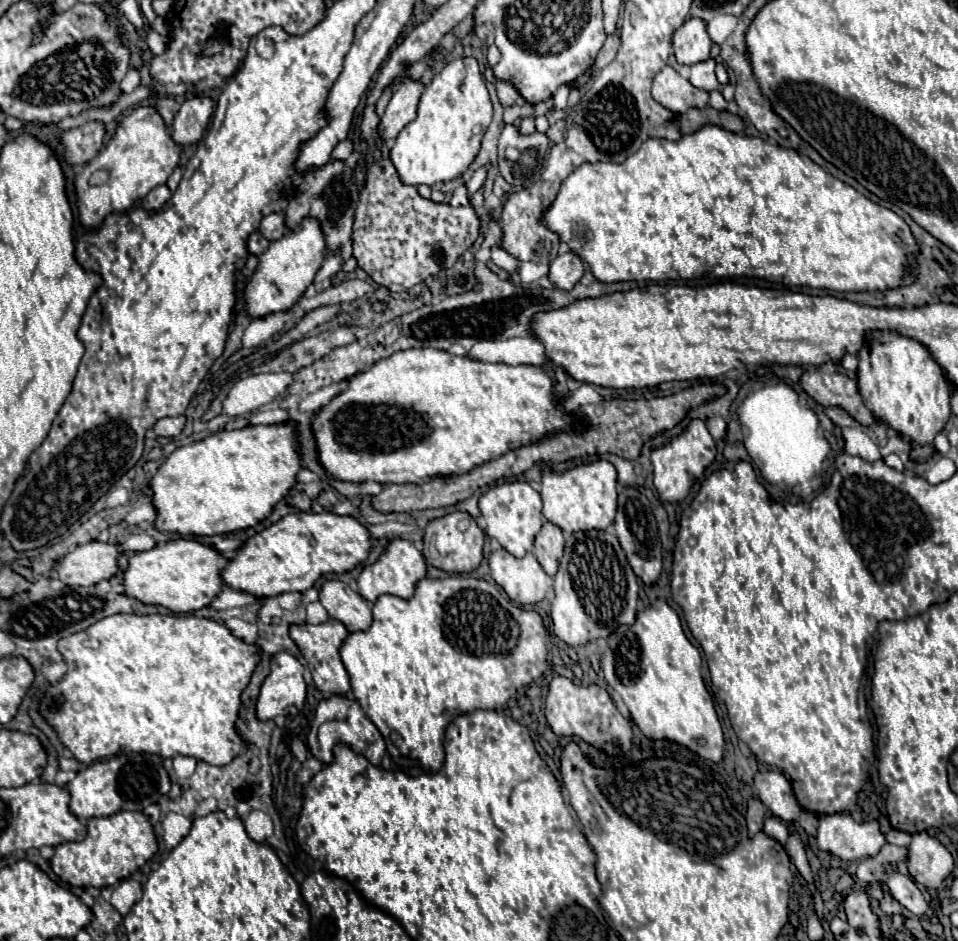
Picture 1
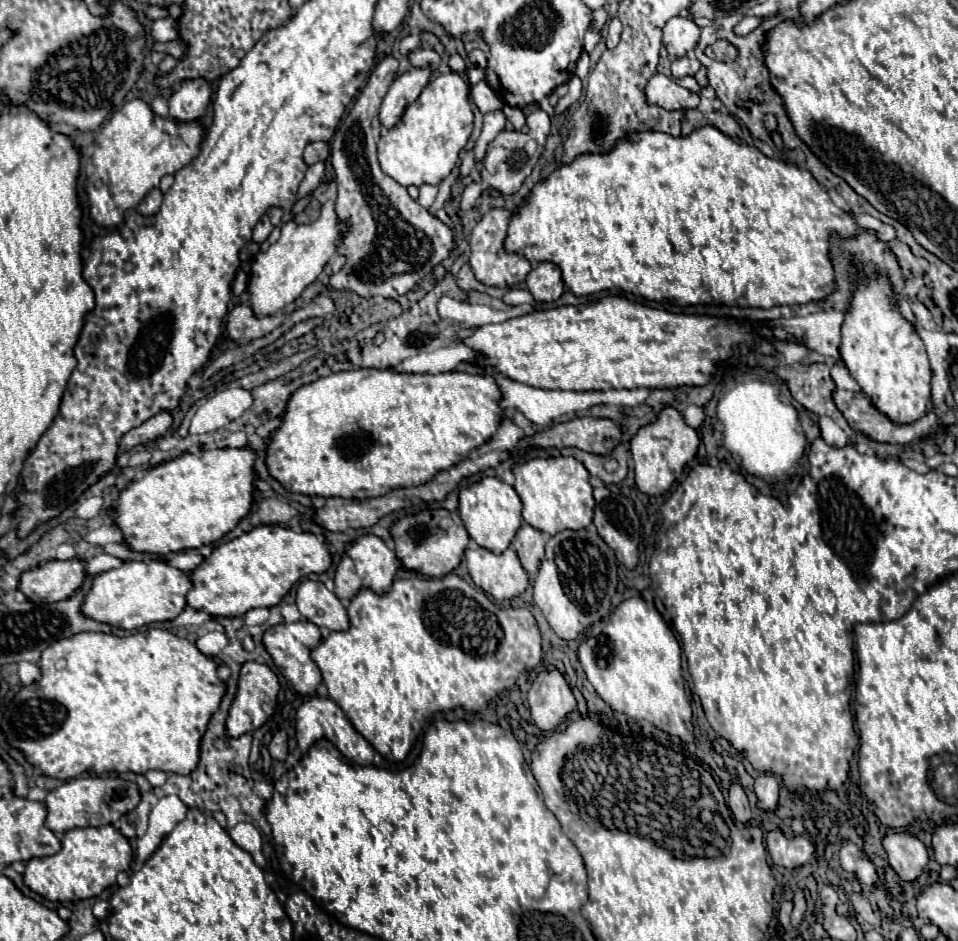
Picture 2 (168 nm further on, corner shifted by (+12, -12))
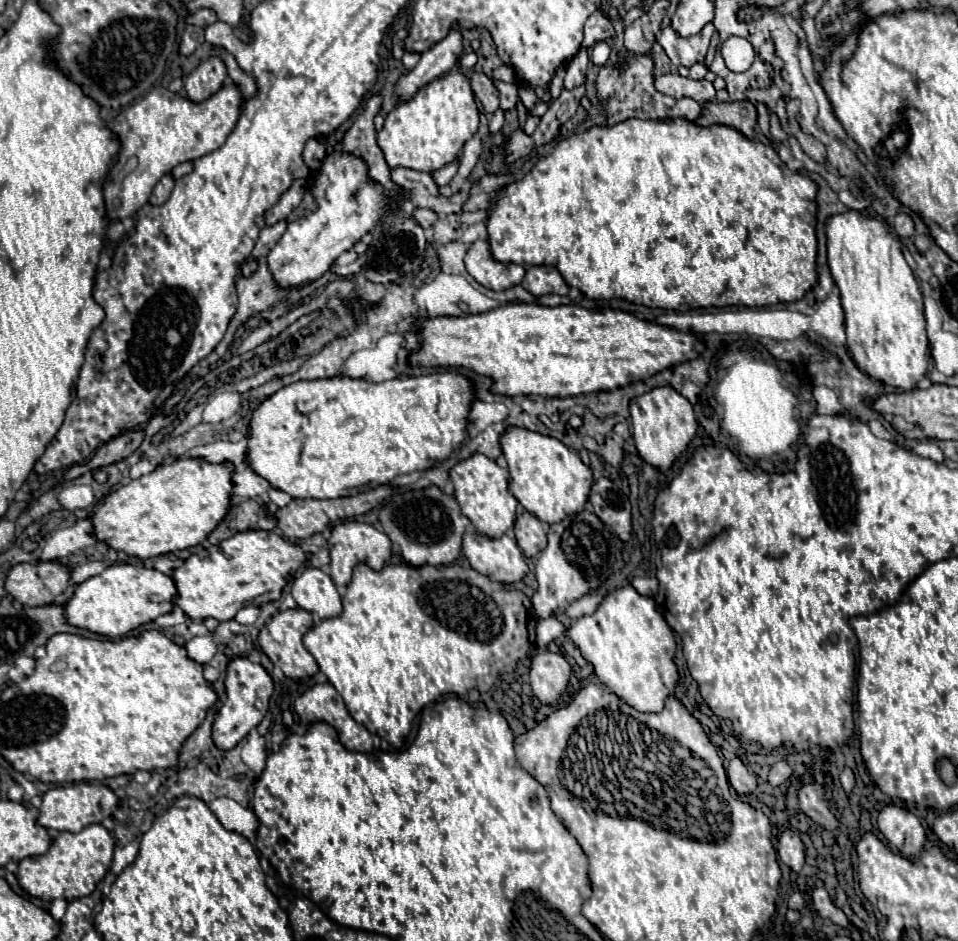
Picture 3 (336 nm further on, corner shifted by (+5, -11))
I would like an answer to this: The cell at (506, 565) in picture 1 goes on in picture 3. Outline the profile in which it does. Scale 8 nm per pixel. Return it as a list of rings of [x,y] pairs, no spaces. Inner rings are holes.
[[[467,531],[463,535],[463,555],[475,571],[505,585],[521,581],[529,573],[525,557],[511,531],[497,539]]]

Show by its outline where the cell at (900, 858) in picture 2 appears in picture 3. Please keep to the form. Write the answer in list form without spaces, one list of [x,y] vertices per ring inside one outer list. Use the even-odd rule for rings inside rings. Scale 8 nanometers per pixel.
[[[885,805],[879,811],[877,827],[887,843],[907,857],[917,855],[925,845],[925,829],[921,821],[903,807]]]

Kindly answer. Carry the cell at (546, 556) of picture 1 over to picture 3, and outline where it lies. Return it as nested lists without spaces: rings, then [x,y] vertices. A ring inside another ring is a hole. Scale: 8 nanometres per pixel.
[[[519,511],[513,527],[517,545],[521,547],[523,555],[535,559],[547,545],[547,535],[543,523],[529,511]]]

